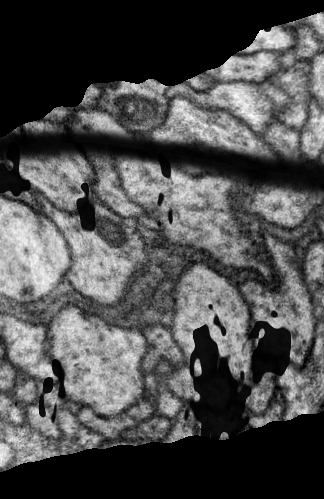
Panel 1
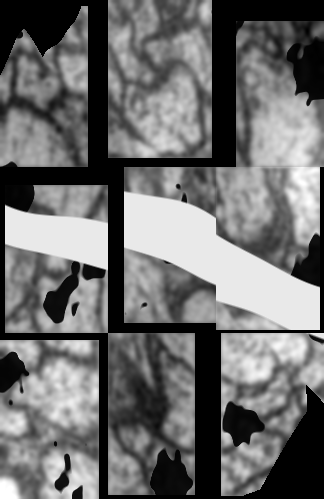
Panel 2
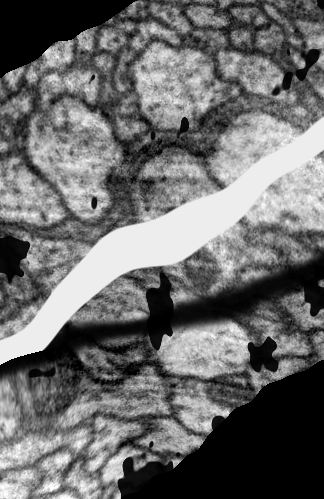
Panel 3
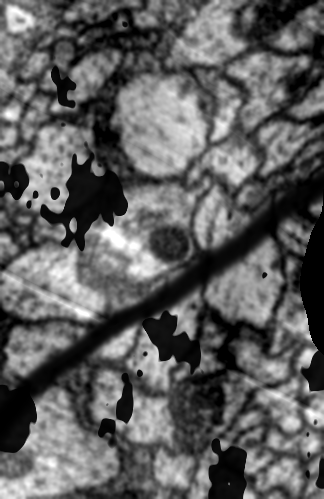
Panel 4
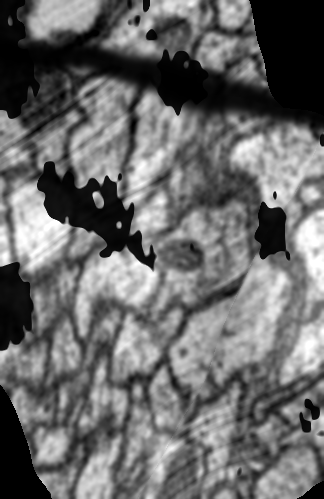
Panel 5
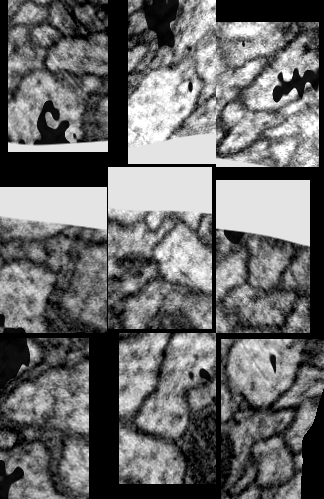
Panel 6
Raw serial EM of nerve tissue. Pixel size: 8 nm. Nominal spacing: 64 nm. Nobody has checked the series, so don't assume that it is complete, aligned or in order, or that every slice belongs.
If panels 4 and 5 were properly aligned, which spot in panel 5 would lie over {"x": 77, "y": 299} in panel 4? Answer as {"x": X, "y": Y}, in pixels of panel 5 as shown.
{"x": 247, "y": 167}

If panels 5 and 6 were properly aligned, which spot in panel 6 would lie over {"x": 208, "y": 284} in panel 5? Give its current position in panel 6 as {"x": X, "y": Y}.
{"x": 124, "y": 227}

